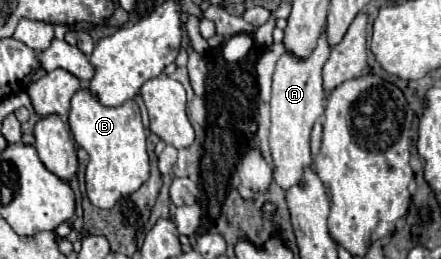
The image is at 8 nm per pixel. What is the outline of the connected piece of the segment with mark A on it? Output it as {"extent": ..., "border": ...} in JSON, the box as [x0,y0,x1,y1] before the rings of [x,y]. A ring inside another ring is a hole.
{"extent":[270,30,332,190],"border":[[[324,30],[318,38],[316,48],[308,58],[298,58],[290,50],[286,50],[276,62],[272,76],[272,100],[270,100],[270,150],[276,164],[274,180],[284,190],[300,182],[304,166],[312,164],[310,132],[316,118],[324,114],[326,94],[322,86],[322,66],[326,64],[330,52],[332,46],[328,44],[328,36]]]}

